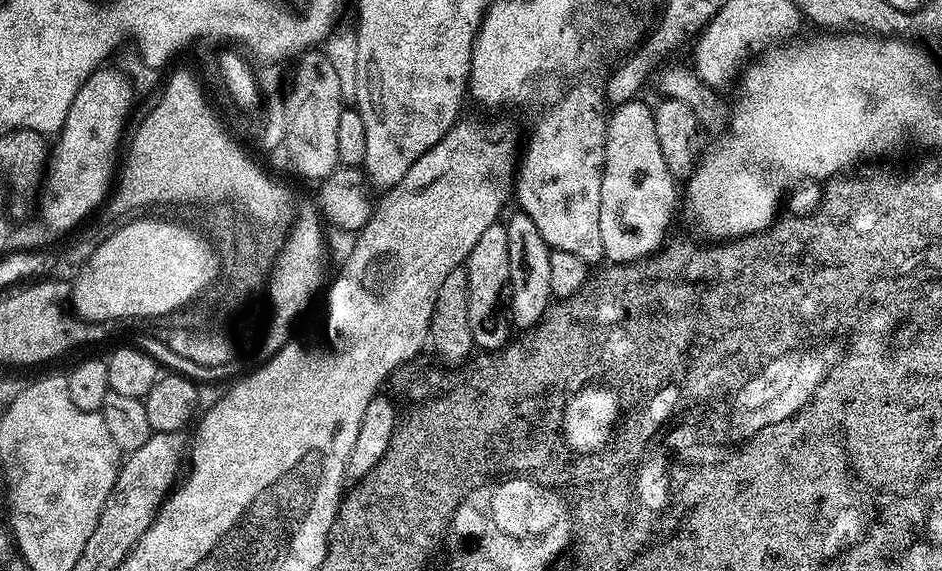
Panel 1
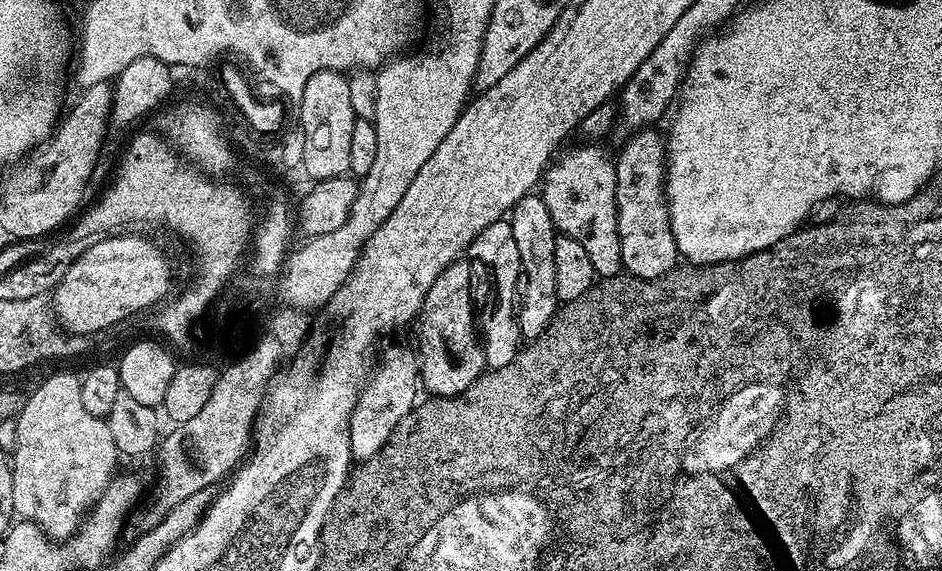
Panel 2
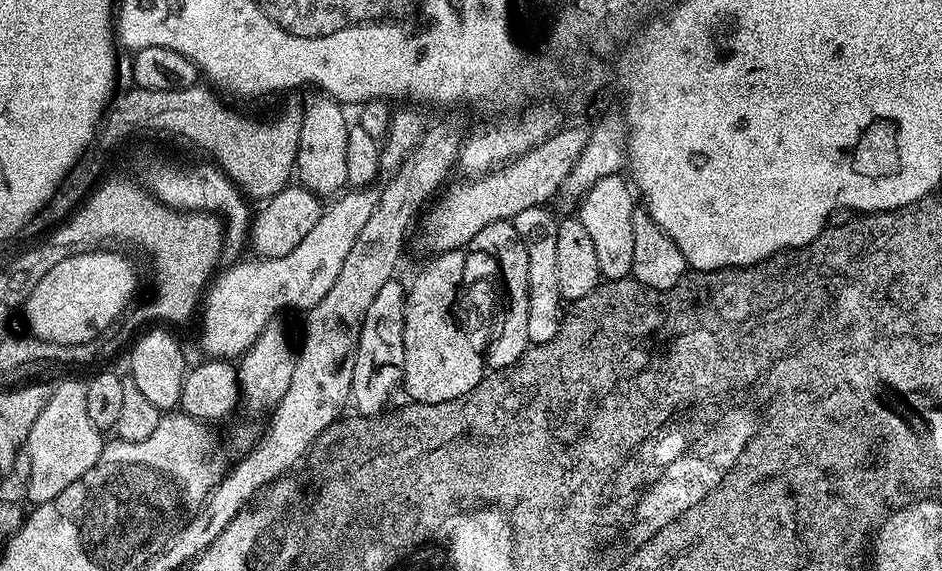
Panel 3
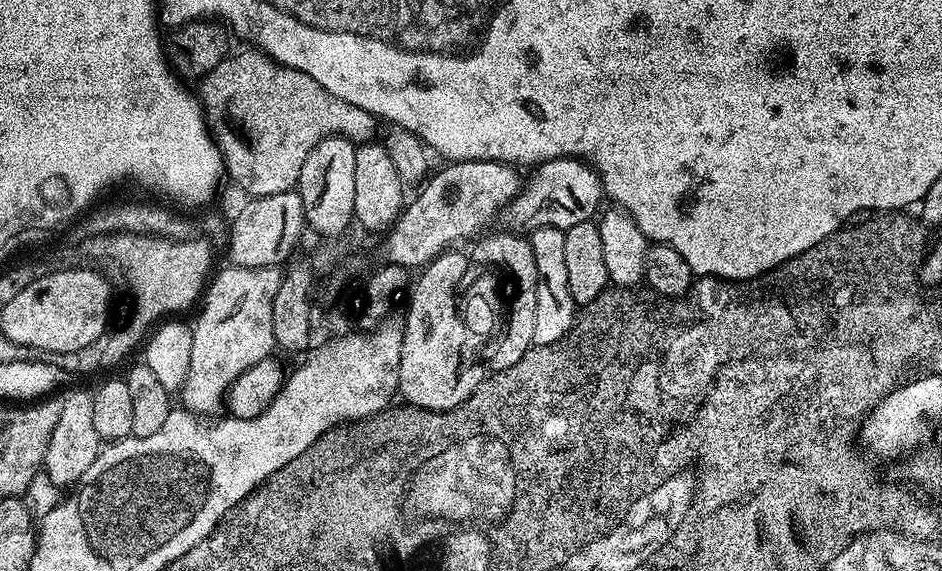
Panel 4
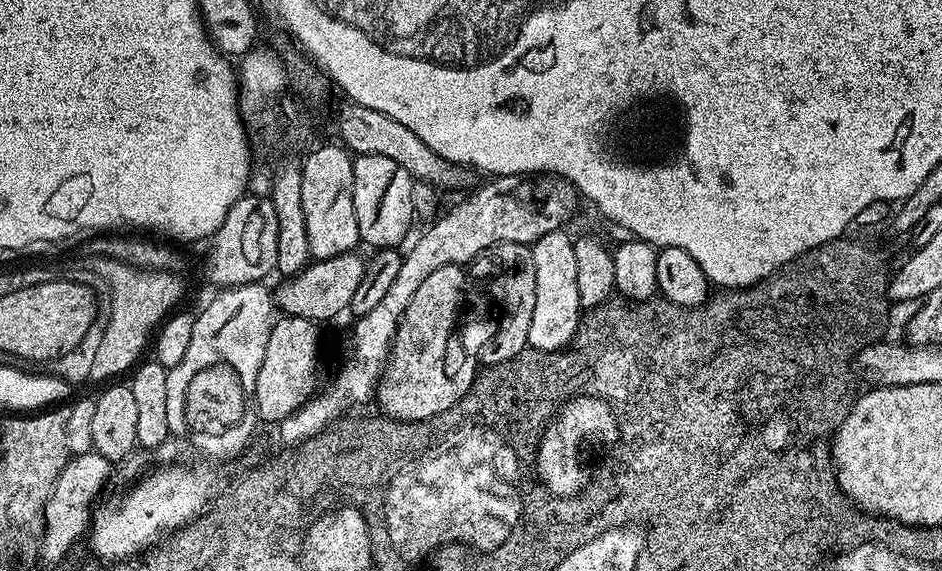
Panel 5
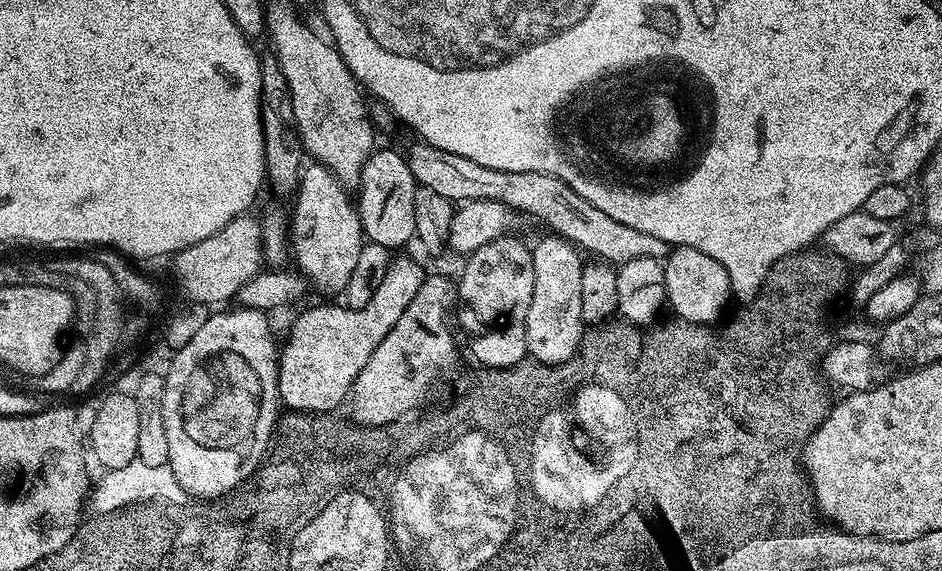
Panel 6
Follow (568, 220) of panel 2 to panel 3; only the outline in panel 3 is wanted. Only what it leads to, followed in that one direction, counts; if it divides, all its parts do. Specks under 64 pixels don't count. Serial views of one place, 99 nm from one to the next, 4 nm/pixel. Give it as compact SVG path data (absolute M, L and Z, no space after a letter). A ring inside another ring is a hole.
M617 174L602 178L602 182L595 184L583 200L579 201L578 219L594 242L594 251L598 254L598 270L604 280L627 280L632 275L634 214L638 211L637 205L632 205L632 196L634 200L634 192L629 181L623 175Z

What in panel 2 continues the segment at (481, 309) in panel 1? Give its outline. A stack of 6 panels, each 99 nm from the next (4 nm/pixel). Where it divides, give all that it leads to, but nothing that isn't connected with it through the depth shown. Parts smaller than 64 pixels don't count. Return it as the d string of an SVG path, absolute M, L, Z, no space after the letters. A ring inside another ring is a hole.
M507 219L494 222L474 238L468 247L467 255L480 256L484 264L492 271L492 280L496 283L496 305L492 313L482 320L482 343L484 346L484 362L489 369L506 366L506 362L514 362L516 353L522 347L522 337L518 326L518 293L522 288L522 273L520 271L520 255L514 239L514 230Z

